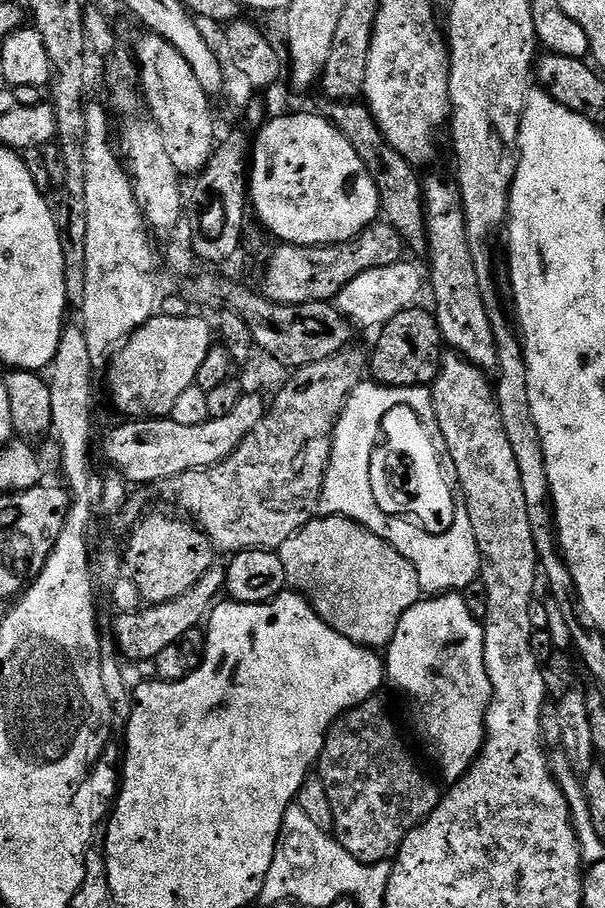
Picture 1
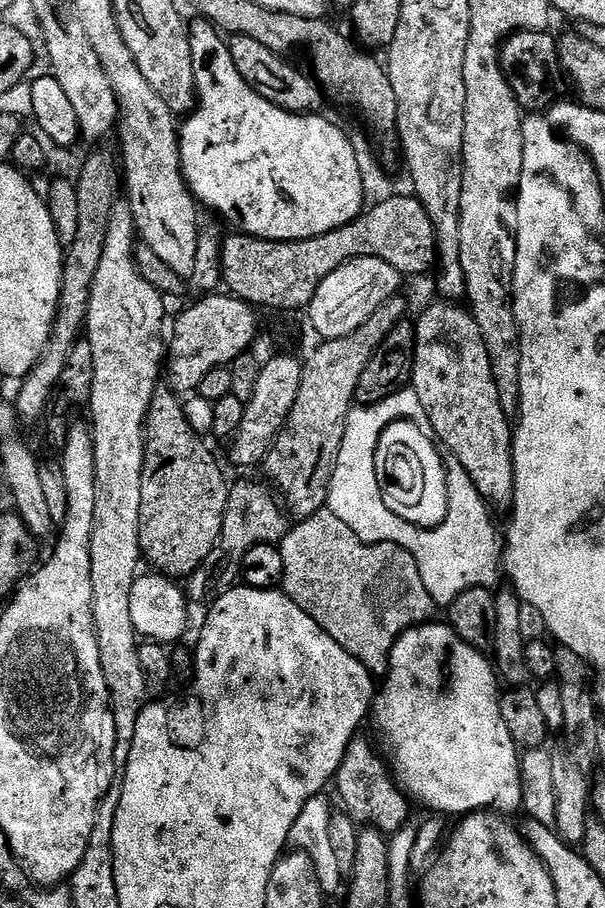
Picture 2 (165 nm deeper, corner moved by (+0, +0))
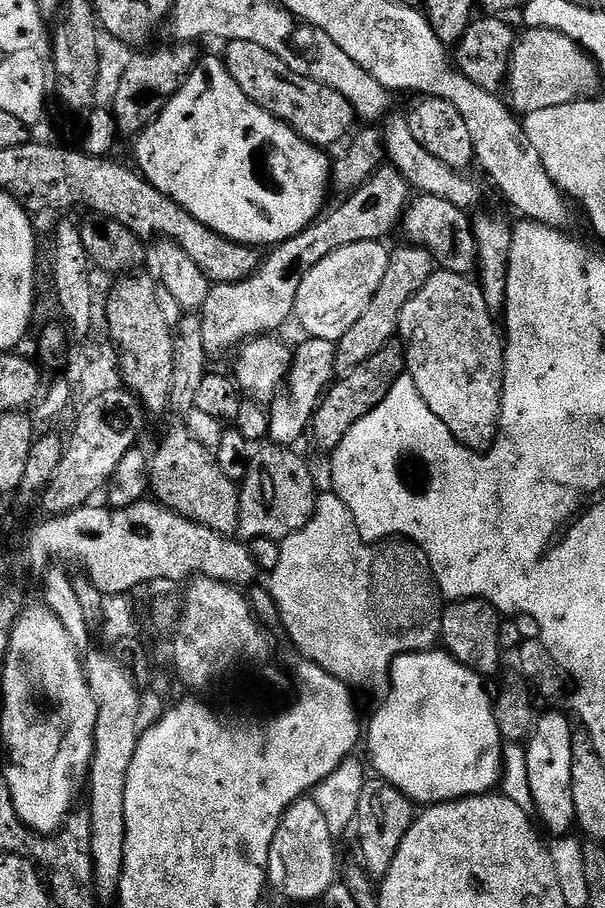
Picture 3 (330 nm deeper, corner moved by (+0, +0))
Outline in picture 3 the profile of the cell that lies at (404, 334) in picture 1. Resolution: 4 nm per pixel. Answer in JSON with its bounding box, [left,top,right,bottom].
[310,350,402,453]

